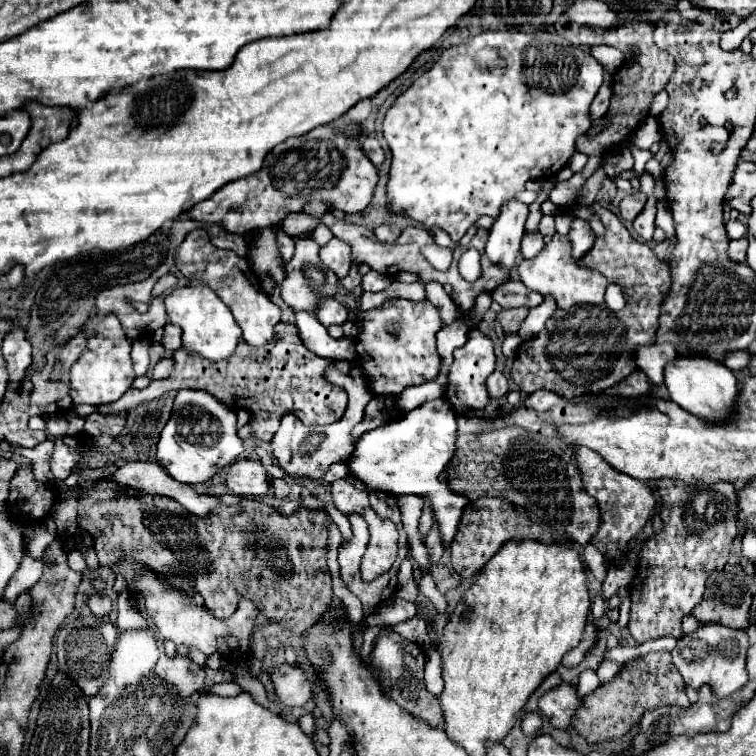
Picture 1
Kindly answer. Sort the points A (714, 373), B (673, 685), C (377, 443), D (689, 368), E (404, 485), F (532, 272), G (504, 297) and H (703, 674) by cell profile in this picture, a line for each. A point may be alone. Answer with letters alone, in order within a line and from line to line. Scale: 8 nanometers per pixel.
A D
B
C E
F
G
H

